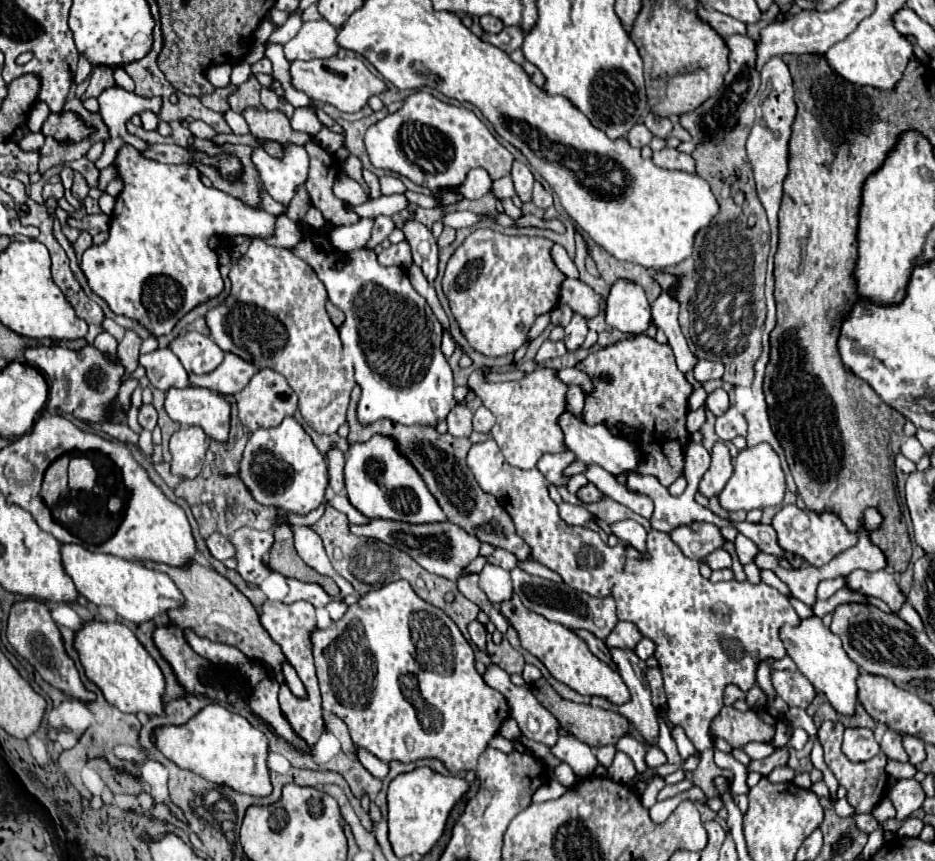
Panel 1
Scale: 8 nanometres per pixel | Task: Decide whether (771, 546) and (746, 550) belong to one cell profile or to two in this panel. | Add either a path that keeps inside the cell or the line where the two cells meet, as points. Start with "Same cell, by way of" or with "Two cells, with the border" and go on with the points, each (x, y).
Two cells, with the border (739, 534), (745, 535), (746, 537), (748, 537), (748, 539), (751, 539), (758, 546), (759, 552)

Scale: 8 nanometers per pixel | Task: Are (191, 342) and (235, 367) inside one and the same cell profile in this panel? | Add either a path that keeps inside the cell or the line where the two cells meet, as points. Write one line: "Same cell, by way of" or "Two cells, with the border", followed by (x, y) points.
Two cells, with the border (188, 372), (200, 375), (211, 373), (220, 366), (225, 352)

